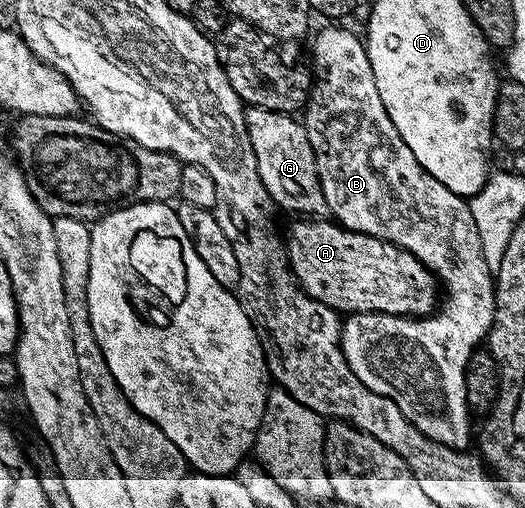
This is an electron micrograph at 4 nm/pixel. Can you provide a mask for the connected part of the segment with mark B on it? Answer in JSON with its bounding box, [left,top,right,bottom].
[304,28,496,450]

